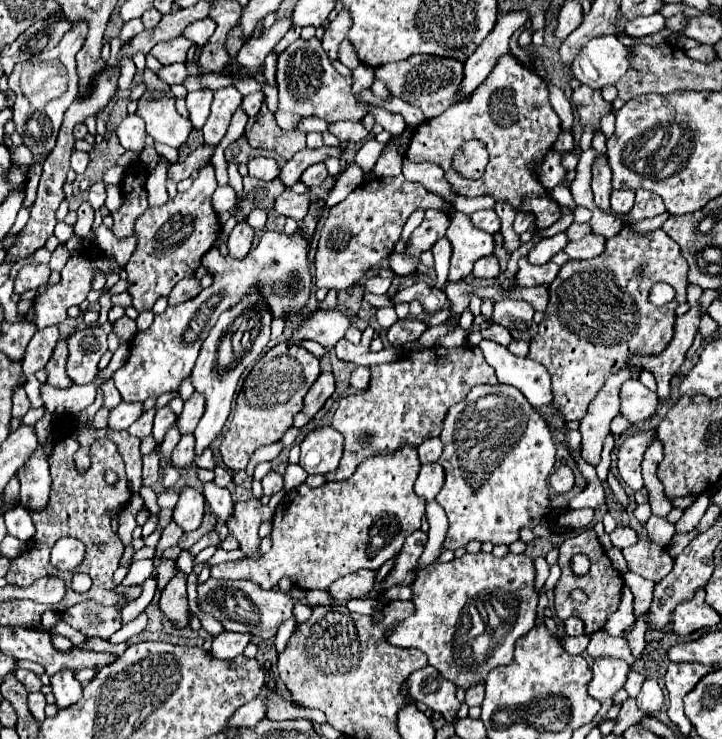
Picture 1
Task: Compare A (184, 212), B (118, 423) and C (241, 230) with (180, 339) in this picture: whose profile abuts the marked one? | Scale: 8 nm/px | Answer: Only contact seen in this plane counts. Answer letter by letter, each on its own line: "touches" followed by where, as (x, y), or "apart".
A: touches (205, 254)
B: touches (133, 401)
C: touches (241, 258)

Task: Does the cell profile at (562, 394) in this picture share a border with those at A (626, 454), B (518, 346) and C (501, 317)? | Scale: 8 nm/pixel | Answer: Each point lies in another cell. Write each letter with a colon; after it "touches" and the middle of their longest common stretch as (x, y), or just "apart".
A: apart
B: touches (528, 349)
C: touches (535, 334)

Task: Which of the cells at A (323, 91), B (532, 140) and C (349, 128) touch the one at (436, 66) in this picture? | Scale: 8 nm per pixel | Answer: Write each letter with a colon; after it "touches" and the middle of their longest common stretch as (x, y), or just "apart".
A: touches (410, 104)
B: touches (443, 112)
C: apart

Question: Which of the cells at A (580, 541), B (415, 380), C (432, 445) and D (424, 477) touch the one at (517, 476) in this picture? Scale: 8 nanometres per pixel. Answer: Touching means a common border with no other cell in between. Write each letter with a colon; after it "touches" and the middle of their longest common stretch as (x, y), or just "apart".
A: apart
B: touches (461, 400)
C: touches (442, 448)
D: touches (443, 479)

